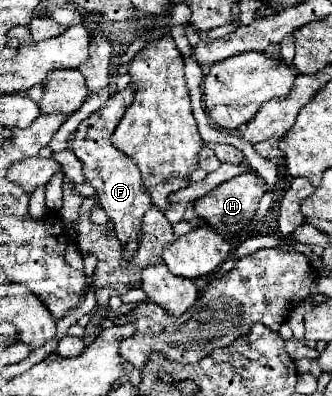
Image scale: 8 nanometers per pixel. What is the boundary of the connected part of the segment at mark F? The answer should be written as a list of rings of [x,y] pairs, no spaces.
[[[127,87],[125,91],[111,95],[111,99],[99,111],[95,111],[89,119],[85,119],[77,127],[77,133],[73,139],[73,153],[83,163],[83,173],[87,177],[89,185],[99,191],[101,207],[107,211],[107,215],[115,223],[115,235],[117,235],[119,243],[123,245],[125,259],[135,257],[135,251],[137,251],[141,237],[143,237],[143,231],[141,231],[143,215],[153,207],[151,197],[147,195],[147,191],[143,187],[137,165],[131,163],[131,159],[127,159],[111,143],[111,133],[119,125],[123,113],[131,105],[131,101],[133,101],[133,87]]]

